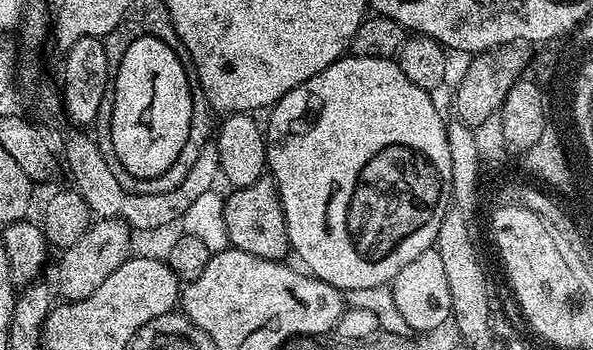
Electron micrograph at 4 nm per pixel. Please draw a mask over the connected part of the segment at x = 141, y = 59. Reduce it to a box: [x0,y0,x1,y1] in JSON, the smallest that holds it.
[110,35,194,179]

